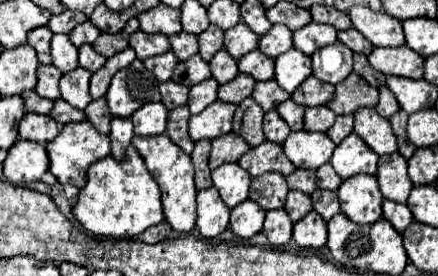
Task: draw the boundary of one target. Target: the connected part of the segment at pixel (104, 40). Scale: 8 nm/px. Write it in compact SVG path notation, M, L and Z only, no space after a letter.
M133 17L133 19L127 21L127 25L119 33L113 33L113 35L101 33L97 37L97 41L93 43L93 49L99 55L103 55L103 57L113 57L115 53L119 53L119 51L123 51L123 49L129 47L129 35L135 33L137 29L139 29L139 21Z

